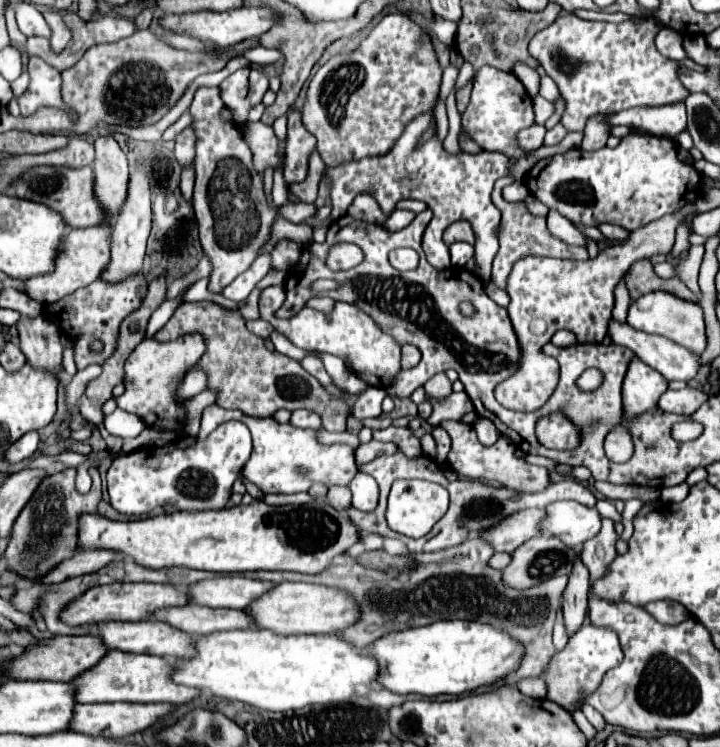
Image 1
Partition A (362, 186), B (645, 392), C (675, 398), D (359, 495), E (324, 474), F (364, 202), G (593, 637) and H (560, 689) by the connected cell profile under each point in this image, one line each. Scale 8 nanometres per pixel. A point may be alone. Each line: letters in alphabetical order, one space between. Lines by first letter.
A
B
C
D
E
F
G H

